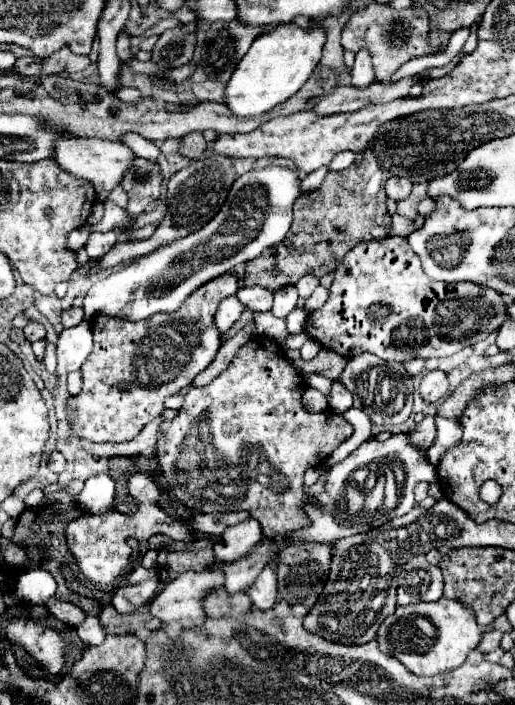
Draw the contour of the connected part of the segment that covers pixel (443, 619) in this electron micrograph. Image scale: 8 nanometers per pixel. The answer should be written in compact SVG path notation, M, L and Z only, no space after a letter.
M440 598L438 602L418 602L398 606L378 630L380 650L398 658L410 672L418 676L434 676L458 668L482 640L482 630L474 612L458 604L458 600Z

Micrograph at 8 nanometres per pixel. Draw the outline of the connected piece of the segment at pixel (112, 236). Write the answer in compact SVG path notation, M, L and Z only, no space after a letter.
M94 232L94 234L90 234L84 250L88 252L90 258L100 258L100 256L104 256L114 244L116 244L116 232Z

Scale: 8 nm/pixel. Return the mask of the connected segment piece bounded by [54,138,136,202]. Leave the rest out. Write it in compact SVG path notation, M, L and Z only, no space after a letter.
M96 138L58 140L56 154L54 154L54 162L60 164L60 168L64 168L66 172L70 172L78 178L86 178L88 182L94 184L94 188L98 190L100 202L104 202L108 198L108 194L122 182L122 176L126 176L126 172L132 168L134 158L136 158L136 154L128 146L124 146L122 142L96 140Z

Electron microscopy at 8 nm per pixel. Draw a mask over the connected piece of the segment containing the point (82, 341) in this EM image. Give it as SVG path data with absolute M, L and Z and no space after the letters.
M82 320L78 326L62 330L58 338L58 348L56 348L56 356L58 356L56 374L62 376L72 370L80 370L90 350L92 350L90 322Z

